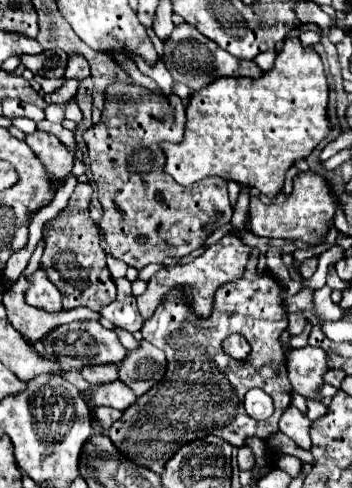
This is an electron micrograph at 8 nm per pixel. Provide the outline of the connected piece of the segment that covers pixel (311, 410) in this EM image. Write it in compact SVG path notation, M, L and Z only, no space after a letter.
M307 400L307 416L311 421L314 421L326 414L327 408L324 404L318 401Z

